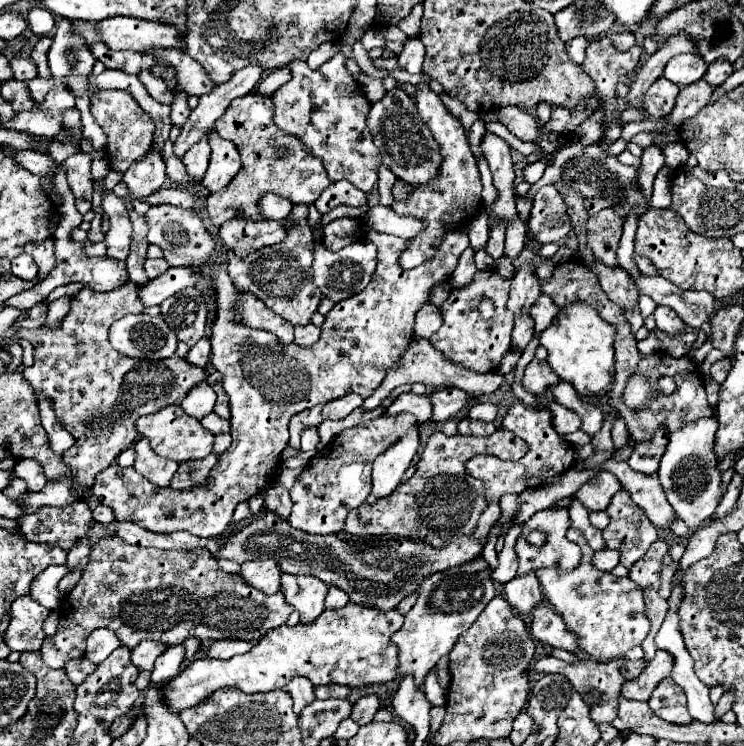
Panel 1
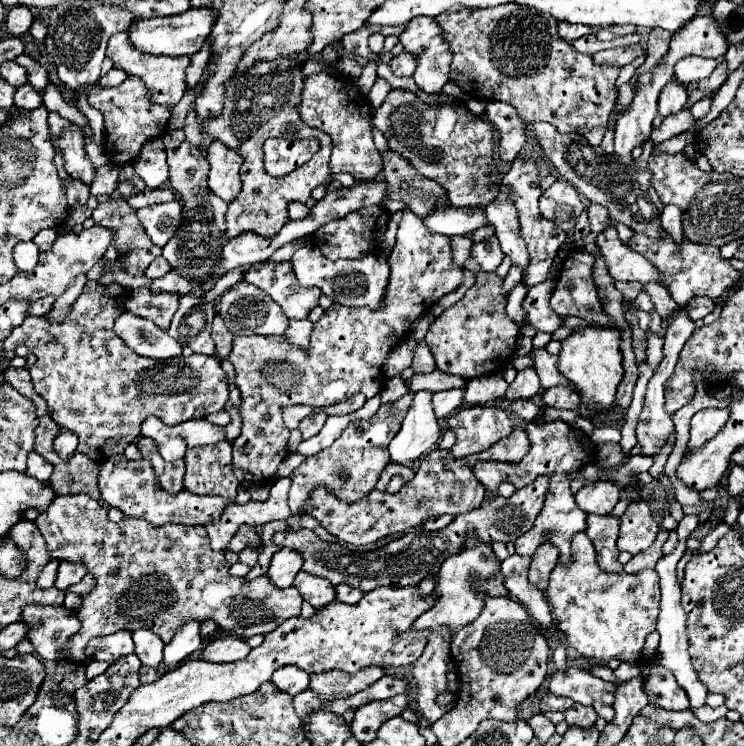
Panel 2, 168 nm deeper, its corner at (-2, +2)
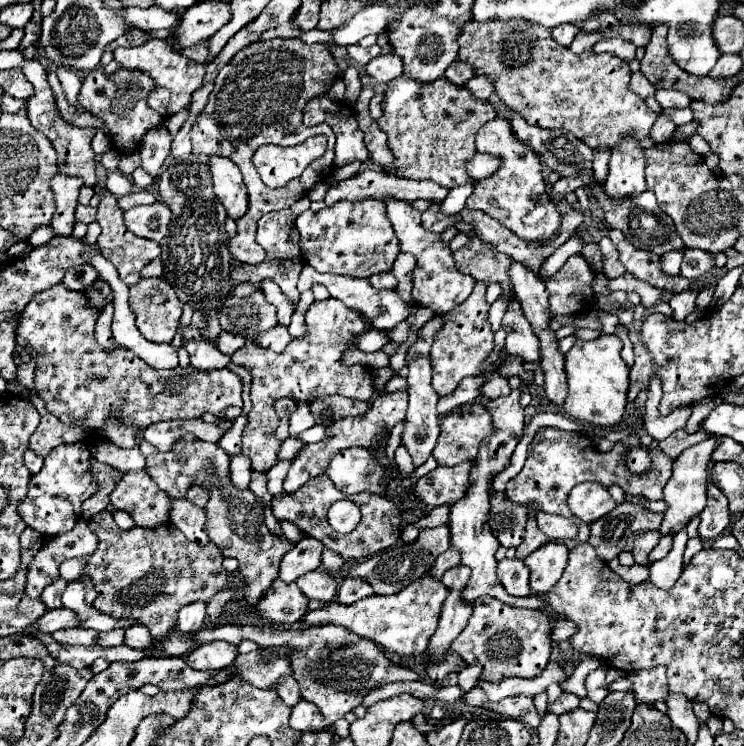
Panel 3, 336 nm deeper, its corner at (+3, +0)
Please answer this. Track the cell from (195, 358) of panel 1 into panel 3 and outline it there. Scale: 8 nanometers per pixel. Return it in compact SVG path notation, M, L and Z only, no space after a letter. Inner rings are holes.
M221 332L217 348L219 348L223 354L229 354L229 356L231 356L231 354L233 354L237 348L245 346L245 342L247 342L247 338L243 340L243 336L237 336L237 334L229 334L229 332Z

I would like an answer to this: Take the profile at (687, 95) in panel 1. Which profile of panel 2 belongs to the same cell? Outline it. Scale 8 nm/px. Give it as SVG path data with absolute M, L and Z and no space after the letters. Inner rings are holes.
M722 62L722 64L718 64L718 66L716 66L716 70L710 74L710 78L708 78L708 80L692 82L692 84L688 84L688 86L686 86L686 90L688 90L688 94L690 94L690 92L696 92L696 90L714 92L714 90L718 90L718 88L726 82L726 78L728 78L728 70L724 70L724 62Z

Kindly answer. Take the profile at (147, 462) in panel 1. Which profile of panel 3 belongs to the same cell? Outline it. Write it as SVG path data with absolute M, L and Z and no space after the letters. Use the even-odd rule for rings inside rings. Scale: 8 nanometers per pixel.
M187 434L177 440L169 452L161 452L145 440L139 444L139 448L147 458L149 476L171 498L181 498L193 484L213 492L213 522L207 524L207 534L211 542L221 548L223 556L239 560L237 572L241 574L241 586L245 590L239 590L237 604L245 612L253 612L255 604L279 576L281 558L295 546L295 542L269 532L265 526L265 510L261 502L257 502L255 494L251 490L239 490L233 486L229 478L229 456L219 444L203 442L195 434Z

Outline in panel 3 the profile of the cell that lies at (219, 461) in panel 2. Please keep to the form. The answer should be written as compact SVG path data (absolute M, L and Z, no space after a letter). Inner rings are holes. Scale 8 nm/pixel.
M191 486L185 498L187 498L187 500L191 500L195 506L203 508L203 506L207 504L207 500L209 500L209 492L207 492L205 488L199 488L199 486Z

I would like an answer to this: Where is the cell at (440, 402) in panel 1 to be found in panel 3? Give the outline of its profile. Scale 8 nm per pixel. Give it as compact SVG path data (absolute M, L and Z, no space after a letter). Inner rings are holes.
M487 372L487 384L483 386L483 396L487 398L499 398L499 396L507 396L511 392L511 386L505 378L501 378L497 372Z

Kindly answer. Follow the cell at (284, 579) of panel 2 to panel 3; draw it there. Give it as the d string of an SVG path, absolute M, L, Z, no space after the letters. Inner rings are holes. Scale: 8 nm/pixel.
M303 536L297 546L283 556L283 564L279 570L279 578L283 582L293 582L299 576L317 570L321 566L321 552L323 544L311 536Z

